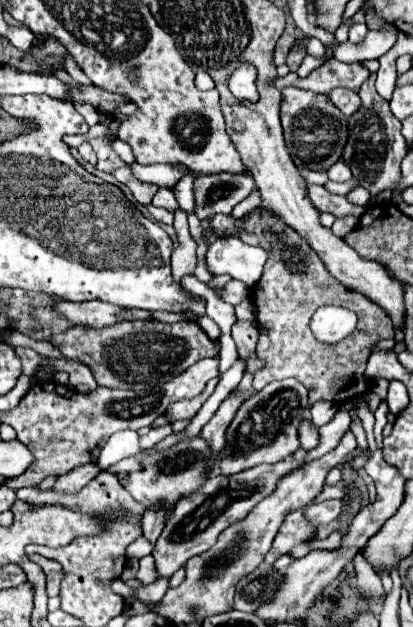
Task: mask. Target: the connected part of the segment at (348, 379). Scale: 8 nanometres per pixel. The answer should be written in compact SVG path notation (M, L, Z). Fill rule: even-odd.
M258 208L256 214L246 222L216 214L210 218L210 224L216 230L224 230L230 236L238 236L252 246L262 246L268 250L266 272L252 290L252 300L258 310L256 322L260 326L256 356L264 362L264 366L254 374L252 388L258 392L272 380L296 378L308 388L308 406L306 414L302 414L304 420L310 420L310 408L320 400L342 404L370 390L370 380L366 378L364 370L372 348L384 338L394 338L394 324L390 322L388 314L378 310L378 304L346 290L338 280L334 280L318 254L306 246L302 236L280 222L280 218L274 214ZM318 306L344 306L356 312L358 326L352 332L352 342L322 344L314 338L310 330L310 318Z

